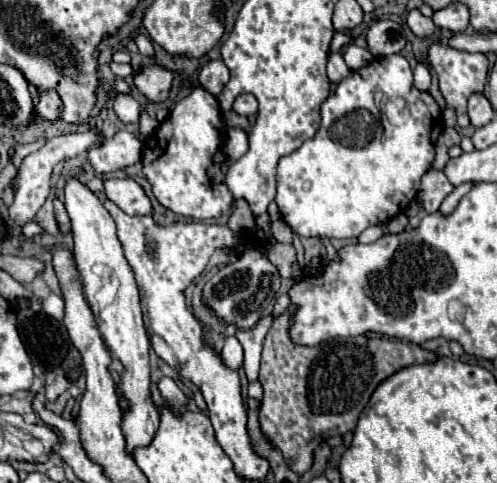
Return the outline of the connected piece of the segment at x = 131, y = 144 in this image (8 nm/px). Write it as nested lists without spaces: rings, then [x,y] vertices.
[[[119,131],[113,137],[105,139],[103,145],[89,149],[87,159],[97,173],[109,175],[127,165],[137,163],[141,159],[141,151],[143,151],[143,143],[135,135],[127,131]]]

